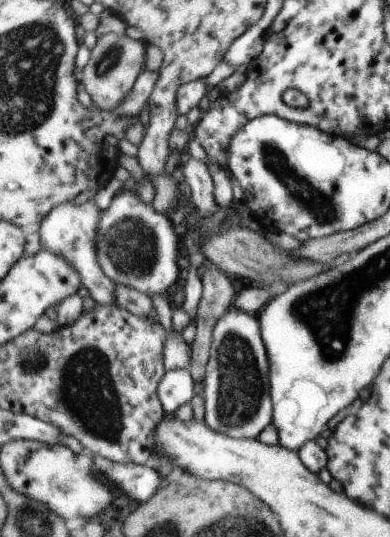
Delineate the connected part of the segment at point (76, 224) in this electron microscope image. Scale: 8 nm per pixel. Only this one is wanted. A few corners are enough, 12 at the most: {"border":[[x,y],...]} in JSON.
{"border":[[55,206],[40,224],[42,248],[63,255],[96,303],[120,306],[98,261],[102,210]]}

